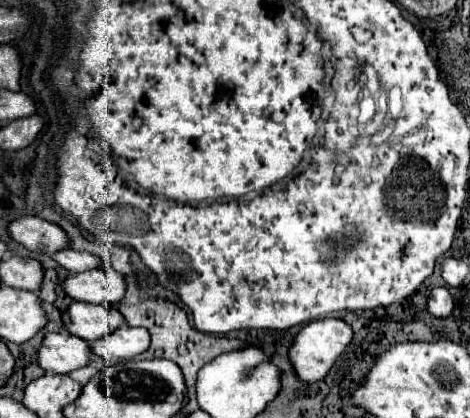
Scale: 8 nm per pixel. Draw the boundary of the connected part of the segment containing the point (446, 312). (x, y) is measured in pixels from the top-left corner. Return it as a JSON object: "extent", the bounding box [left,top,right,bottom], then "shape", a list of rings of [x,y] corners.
{"extent":[428,288,454,318],"shape":[[[434,288],[428,298],[428,310],[430,310],[430,314],[434,314],[438,318],[450,316],[454,310],[454,302],[452,302],[450,292],[446,288]]]}

